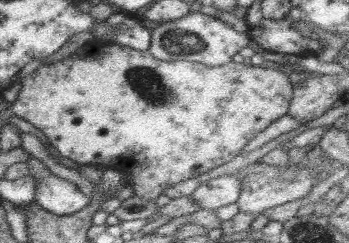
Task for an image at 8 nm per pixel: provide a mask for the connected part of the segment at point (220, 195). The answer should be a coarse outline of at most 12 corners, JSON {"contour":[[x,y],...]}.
{"contour":[[240,175],[202,182],[190,197],[200,209],[237,203]]}

